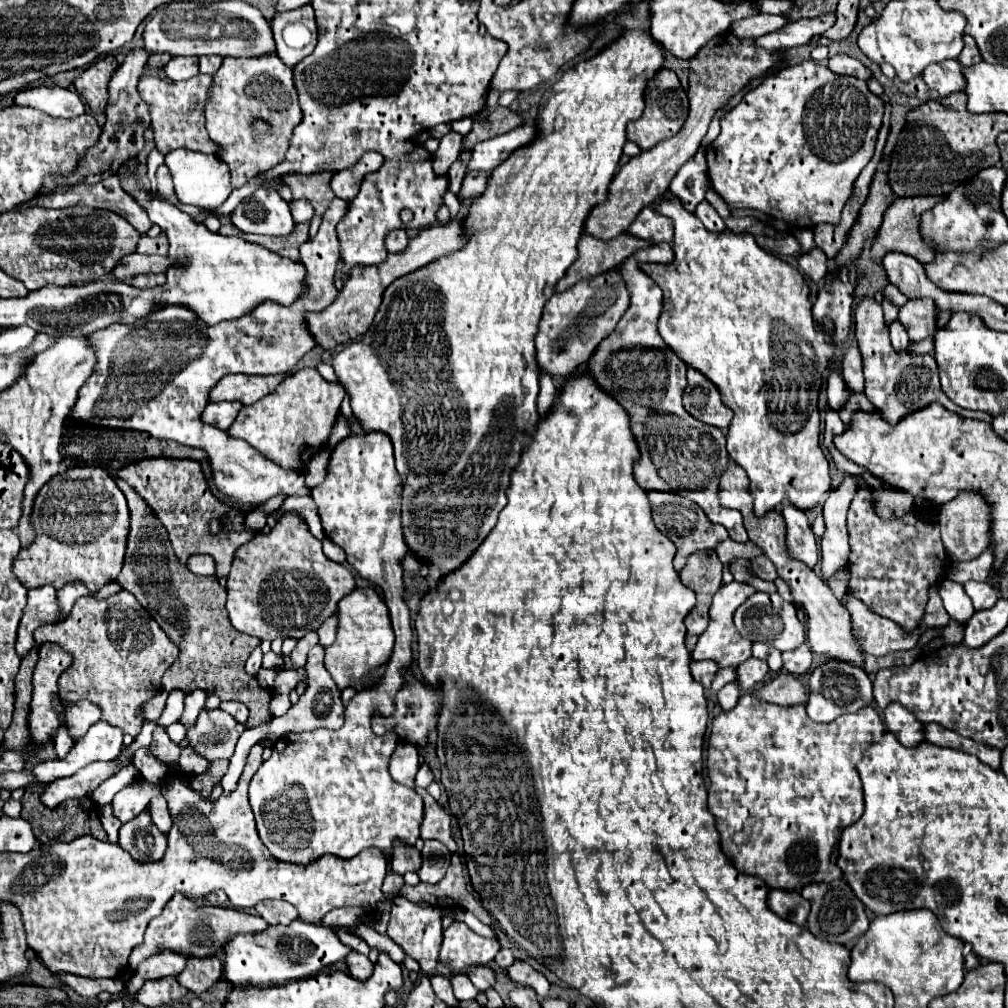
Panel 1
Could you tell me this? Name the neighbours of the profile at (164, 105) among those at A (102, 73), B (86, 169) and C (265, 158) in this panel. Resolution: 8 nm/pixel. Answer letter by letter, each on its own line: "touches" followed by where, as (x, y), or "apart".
A: apart
B: touches (143, 99)
C: touches (204, 117)

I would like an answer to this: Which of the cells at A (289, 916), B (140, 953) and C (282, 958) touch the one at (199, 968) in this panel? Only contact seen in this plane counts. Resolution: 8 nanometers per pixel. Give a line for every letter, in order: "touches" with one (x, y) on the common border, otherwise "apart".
A: apart
B: touches (204, 957)
C: touches (222, 964)

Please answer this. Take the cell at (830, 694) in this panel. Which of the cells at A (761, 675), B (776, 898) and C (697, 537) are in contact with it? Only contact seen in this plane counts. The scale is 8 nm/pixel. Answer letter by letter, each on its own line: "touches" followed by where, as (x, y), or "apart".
A: apart
B: apart
C: apart

